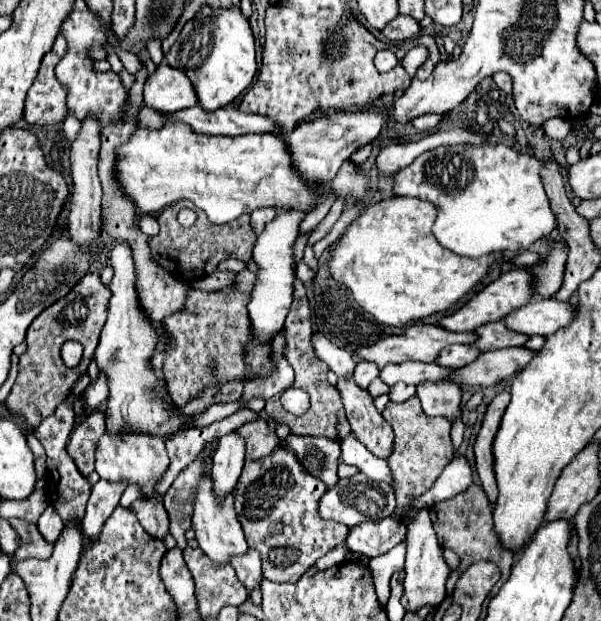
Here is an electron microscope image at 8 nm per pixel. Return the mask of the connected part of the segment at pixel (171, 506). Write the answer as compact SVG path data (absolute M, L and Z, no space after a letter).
M214 441L207 442L202 450L203 456L198 455L170 485L168 493L164 495L162 503L170 515L170 535L176 539L176 545L180 549L186 549L188 539L186 531L192 527L192 499L196 495L196 487L200 479L204 477L204 458L213 454L216 449Z

